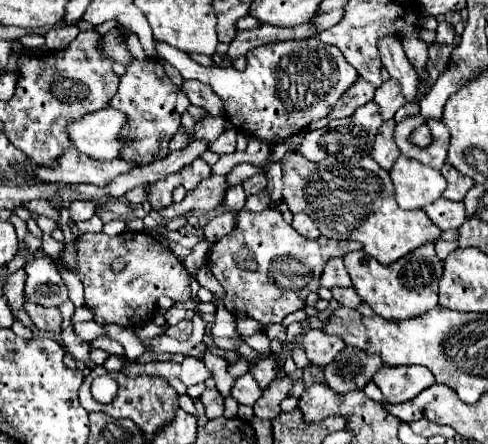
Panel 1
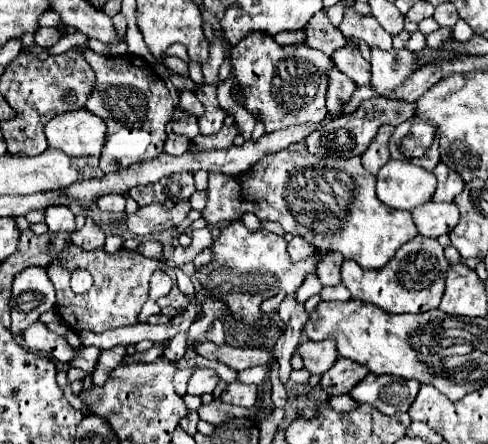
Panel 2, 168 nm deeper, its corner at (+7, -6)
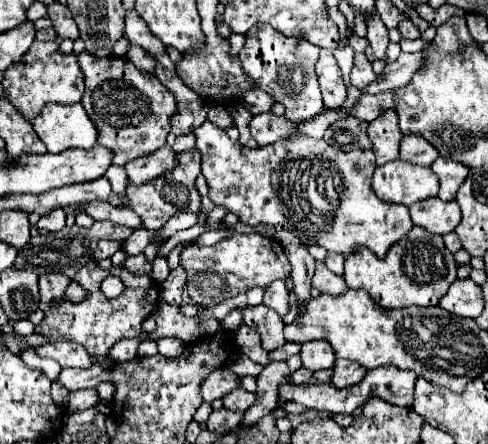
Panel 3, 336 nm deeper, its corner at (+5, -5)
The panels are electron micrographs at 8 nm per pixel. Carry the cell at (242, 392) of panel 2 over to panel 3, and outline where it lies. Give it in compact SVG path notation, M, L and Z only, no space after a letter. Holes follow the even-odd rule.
M235 389L229 395L223 397L223 405L231 411L247 411L255 403L255 393L249 393L245 389Z

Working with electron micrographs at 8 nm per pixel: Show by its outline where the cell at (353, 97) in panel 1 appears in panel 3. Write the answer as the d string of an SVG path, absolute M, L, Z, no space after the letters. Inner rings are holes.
M321 51L315 73L321 85L325 107L341 107L347 99L347 89L341 77L341 69L331 51Z

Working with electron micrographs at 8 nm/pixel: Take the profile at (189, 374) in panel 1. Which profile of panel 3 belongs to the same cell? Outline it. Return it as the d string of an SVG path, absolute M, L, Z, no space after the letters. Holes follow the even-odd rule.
M221 367L205 379L205 383L201 385L201 397L203 397L203 401L213 403L215 399L223 399L223 395L227 395L239 387L241 387L239 377L229 367Z

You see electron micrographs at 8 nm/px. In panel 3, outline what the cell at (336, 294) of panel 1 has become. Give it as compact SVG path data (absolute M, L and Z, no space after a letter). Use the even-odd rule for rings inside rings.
M323 261L315 263L315 275L313 275L313 287L317 287L321 293L329 293L329 295L341 295L347 285L343 281L343 277L331 273Z

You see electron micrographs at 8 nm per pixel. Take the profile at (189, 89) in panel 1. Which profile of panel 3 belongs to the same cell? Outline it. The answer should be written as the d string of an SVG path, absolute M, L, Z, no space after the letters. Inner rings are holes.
M205 121L195 131L197 149L203 155L203 175L209 183L209 197L215 205L227 207L235 213L241 223L247 225L281 225L303 241L303 245L319 245L327 251L349 255L357 247L371 249L377 257L383 257L393 243L397 243L413 227L409 209L405 205L393 205L381 201L371 189L371 175L375 171L373 151L349 151L343 153L335 147L329 147L325 141L317 141L305 135L299 139L279 139L267 147L247 149L239 141L229 139L229 135Z

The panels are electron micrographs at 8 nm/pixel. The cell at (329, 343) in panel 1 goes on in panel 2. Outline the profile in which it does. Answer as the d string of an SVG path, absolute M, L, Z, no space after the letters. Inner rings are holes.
M307 340L297 348L297 352L301 354L305 368L311 374L317 374L317 376L327 372L335 364L335 360L339 356L333 340L323 340L323 342Z

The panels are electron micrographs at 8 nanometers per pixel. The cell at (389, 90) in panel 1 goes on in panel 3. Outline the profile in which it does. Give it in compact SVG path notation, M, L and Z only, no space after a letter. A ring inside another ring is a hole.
M375 11L371 15L371 23L367 23L367 39L371 43L375 57L385 59L385 51L389 45L389 33L385 27L381 27L381 17Z

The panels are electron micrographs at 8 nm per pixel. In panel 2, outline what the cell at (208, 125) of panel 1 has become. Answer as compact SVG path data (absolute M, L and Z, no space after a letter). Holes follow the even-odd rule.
M175 110L173 122L171 122L171 130L177 134L183 134L185 138L193 140L199 134L199 126L197 126L197 118L191 114L185 114L181 110Z

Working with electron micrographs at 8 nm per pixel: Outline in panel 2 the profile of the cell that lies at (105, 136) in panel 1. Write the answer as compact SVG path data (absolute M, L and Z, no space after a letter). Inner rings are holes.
M87 110L65 112L45 124L49 146L69 156L101 156L105 122Z

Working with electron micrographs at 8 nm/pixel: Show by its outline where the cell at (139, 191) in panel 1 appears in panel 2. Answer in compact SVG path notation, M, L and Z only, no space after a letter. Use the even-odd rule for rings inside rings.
M117 194L101 196L101 200L97 200L97 206L105 212L123 212L125 210L125 196L117 196Z

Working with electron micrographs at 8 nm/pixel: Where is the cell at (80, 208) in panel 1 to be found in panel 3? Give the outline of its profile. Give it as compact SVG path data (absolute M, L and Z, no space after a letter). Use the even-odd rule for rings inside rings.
M55 209L47 215L43 215L37 225L37 229L45 229L45 231L59 231L65 227L65 211L63 209Z

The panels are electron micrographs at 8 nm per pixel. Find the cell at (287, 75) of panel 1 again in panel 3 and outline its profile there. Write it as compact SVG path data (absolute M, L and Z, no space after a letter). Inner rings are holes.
M257 23L247 33L247 41L239 57L245 73L251 75L265 93L273 95L277 103L283 103L287 107L285 111L287 119L293 119L293 121L311 119L323 109L319 81L315 75L319 47L307 43L305 39L279 35L279 31L275 31L273 27L267 27L267 23Z

